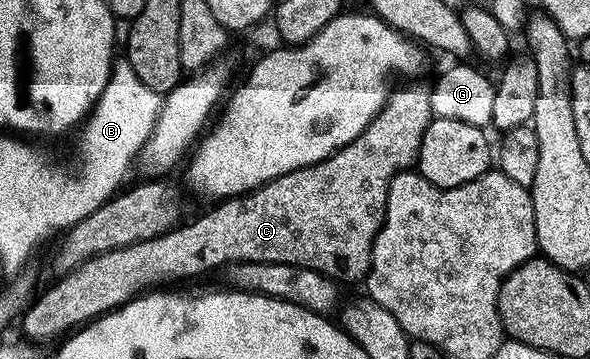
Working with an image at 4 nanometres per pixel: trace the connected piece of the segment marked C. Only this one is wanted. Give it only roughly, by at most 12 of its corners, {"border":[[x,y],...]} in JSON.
{"border":[[425,86],[324,161],[96,255],[20,319],[41,343],[244,261],[365,280]]}

